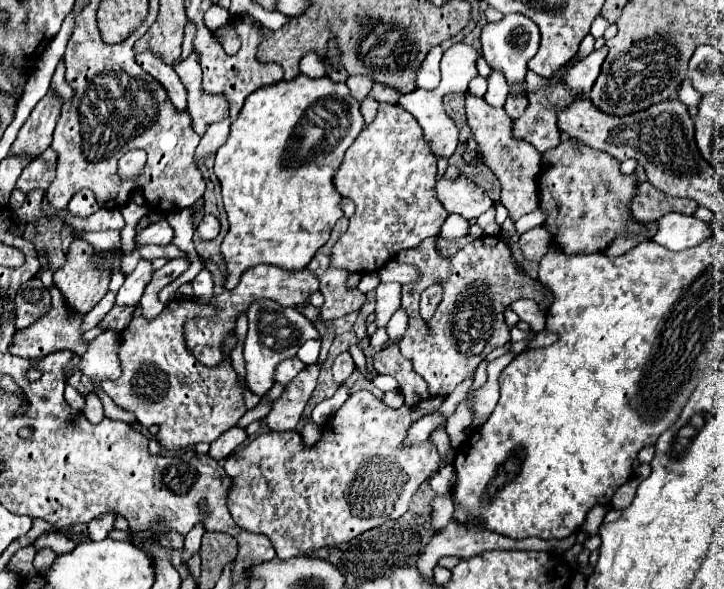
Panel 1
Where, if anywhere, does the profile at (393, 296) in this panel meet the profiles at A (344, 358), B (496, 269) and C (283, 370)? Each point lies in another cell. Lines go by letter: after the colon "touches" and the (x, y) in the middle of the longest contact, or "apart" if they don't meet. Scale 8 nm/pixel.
A: apart
B: touches (400, 294)
C: apart

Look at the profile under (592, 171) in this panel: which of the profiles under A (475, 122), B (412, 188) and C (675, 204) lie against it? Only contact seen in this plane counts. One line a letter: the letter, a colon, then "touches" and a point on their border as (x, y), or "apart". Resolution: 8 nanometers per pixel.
A: touches (538, 182)
B: apart
C: touches (630, 206)

